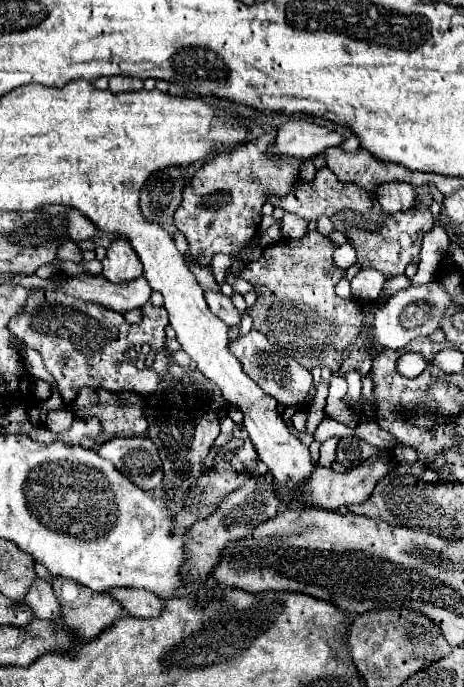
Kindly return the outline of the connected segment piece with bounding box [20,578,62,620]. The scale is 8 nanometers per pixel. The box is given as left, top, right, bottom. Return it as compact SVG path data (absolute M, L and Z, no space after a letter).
M40 578L32 582L32 588L28 590L20 604L28 604L28 608L32 608L32 612L36 612L36 618L40 620L58 620L62 616L60 604L52 592L50 582Z

